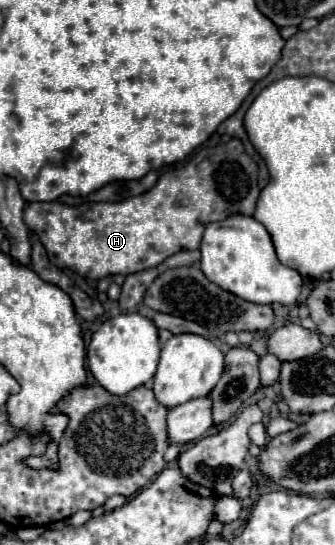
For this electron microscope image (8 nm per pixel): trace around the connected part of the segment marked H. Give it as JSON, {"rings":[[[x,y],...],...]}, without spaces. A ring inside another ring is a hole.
{"rings":[[[233,138],[233,140],[227,142],[227,144],[219,144],[219,146],[213,146],[213,148],[205,146],[205,148],[199,148],[197,152],[215,152],[215,154],[195,154],[187,164],[183,164],[183,166],[179,166],[179,168],[173,168],[173,170],[165,172],[165,174],[157,180],[157,184],[155,184],[149,192],[145,192],[145,194],[141,194],[141,196],[135,196],[135,198],[129,198],[129,200],[123,200],[123,202],[97,202],[97,204],[81,204],[81,206],[63,206],[61,202],[51,202],[51,206],[49,206],[47,202],[33,202],[33,204],[27,204],[27,208],[25,208],[25,224],[37,234],[37,238],[41,240],[41,244],[43,244],[45,250],[47,250],[49,260],[51,260],[55,266],[59,266],[59,268],[69,268],[69,270],[77,272],[77,274],[83,276],[83,278],[99,280],[99,278],[105,278],[105,276],[109,276],[109,274],[123,274],[123,276],[127,276],[127,274],[133,274],[133,272],[141,272],[141,270],[147,270],[147,268],[155,268],[155,266],[159,266],[165,258],[169,258],[169,256],[175,254],[175,252],[199,248],[201,232],[203,232],[205,224],[217,222],[217,220],[225,220],[227,216],[231,216],[231,214],[235,214],[235,212],[237,212],[237,214],[251,216],[253,210],[255,210],[257,196],[259,196],[257,166],[255,166],[255,162],[245,154],[241,140]]]}

